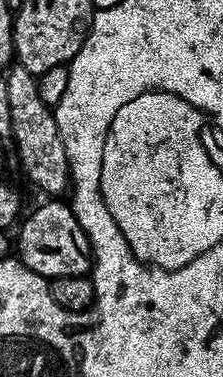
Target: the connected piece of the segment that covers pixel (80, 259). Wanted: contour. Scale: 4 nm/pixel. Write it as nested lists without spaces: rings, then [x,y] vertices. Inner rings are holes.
[[[62,202],[40,203],[30,215],[27,213],[21,219],[17,227],[17,257],[30,269],[31,274],[38,274],[47,280],[60,276],[89,275],[92,270],[92,251],[88,236],[84,228],[80,228],[80,220],[76,220],[73,206]]]

